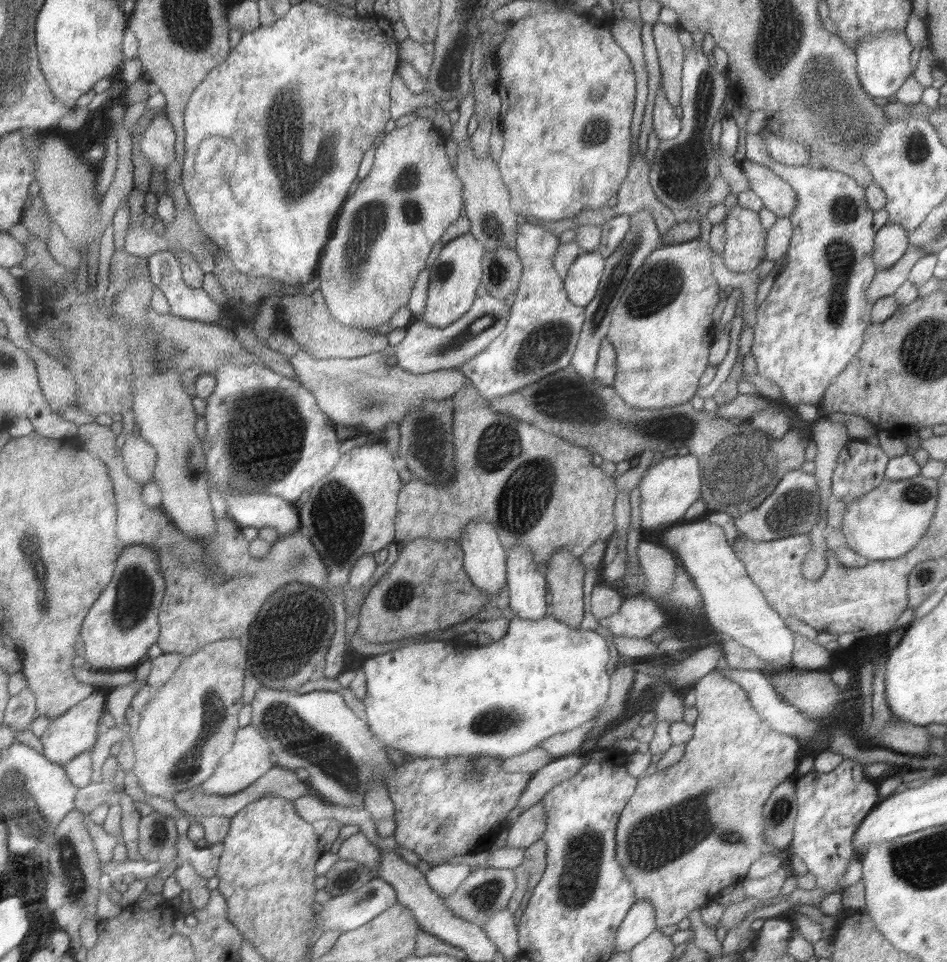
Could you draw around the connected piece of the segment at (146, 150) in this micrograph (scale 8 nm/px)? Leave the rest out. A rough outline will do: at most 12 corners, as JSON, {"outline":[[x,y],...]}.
{"outline":[[167,115],[155,116],[140,135],[154,168],[170,168],[178,132]]}

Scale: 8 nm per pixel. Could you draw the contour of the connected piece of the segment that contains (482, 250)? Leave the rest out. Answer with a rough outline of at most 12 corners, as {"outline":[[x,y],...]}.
{"outline":[[456,238],[432,270],[422,318],[448,328],[475,306],[488,250]]}

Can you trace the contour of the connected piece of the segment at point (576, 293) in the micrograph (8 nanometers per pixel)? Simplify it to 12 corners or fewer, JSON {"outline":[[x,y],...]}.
{"outline":[[578,256],[566,279],[570,298],[588,307],[598,294],[607,258]]}

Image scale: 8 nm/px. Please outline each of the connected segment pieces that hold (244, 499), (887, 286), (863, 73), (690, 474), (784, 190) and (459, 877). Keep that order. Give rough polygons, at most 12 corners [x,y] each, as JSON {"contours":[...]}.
{"contours":[[[225,491],[240,526],[302,529],[301,508],[279,495]],[[908,246],[888,269],[876,272],[866,291],[874,304],[905,286],[912,266],[928,252]],[[906,30],[884,31],[854,48],[857,76],[876,98],[913,75]],[[694,455],[641,479],[642,529],[676,525],[701,498]],[[739,163],[749,188],[776,217],[790,217],[796,191],[771,167]],[[470,864],[433,865],[430,886],[449,898],[471,873]]]}

